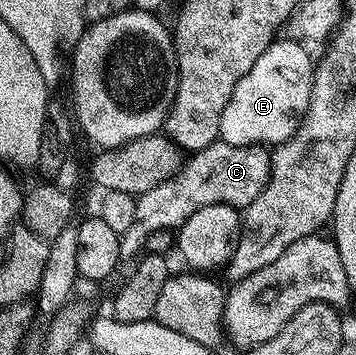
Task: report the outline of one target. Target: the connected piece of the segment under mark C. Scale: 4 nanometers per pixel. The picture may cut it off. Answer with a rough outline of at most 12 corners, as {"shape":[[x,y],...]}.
{"shape":[[214,146],[136,197],[120,233],[136,257],[195,210],[238,210],[269,181],[270,149]]}

